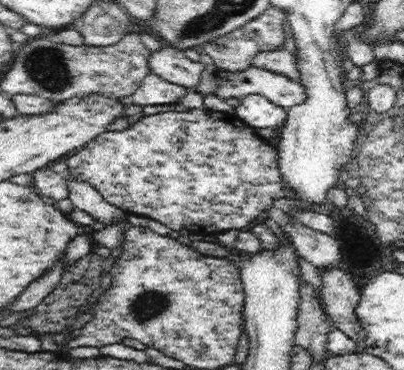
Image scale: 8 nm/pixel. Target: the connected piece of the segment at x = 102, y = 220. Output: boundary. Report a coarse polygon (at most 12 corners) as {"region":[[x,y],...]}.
{"region":[[67,179],[68,198],[96,227],[126,219],[90,183]]}

